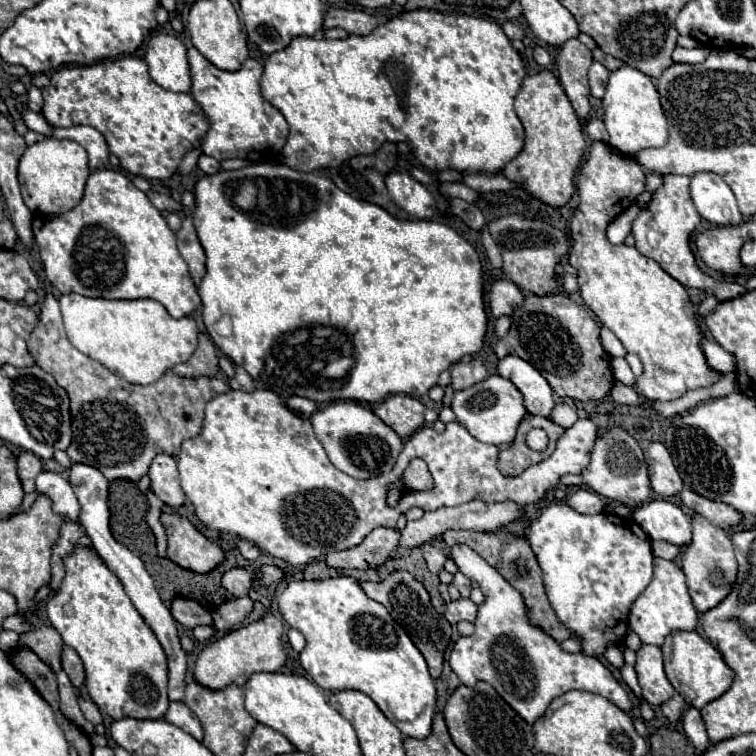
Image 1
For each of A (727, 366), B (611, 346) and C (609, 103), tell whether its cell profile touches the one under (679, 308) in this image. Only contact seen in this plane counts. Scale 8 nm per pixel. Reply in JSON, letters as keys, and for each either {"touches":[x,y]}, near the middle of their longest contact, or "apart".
{"A":{"touches":[705,356]},"B":{"touches":[616,337]},"C":{"touches":[619,150]}}

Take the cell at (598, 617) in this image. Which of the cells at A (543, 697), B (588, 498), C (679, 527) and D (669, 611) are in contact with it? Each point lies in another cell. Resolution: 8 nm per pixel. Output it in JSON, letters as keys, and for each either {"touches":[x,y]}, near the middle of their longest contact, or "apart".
{"A":{"touches":[590,655]},"B":{"touches":[582,513]},"C":{"touches":[641,528]},"D":{"touches":[640,593]}}

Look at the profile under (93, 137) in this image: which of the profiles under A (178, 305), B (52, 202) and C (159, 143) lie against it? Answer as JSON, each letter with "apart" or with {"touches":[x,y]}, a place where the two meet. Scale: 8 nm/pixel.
{"A":{"touches":[99,168]},"B":{"touches":[79,145]},"C":{"touches":[91,127]}}

